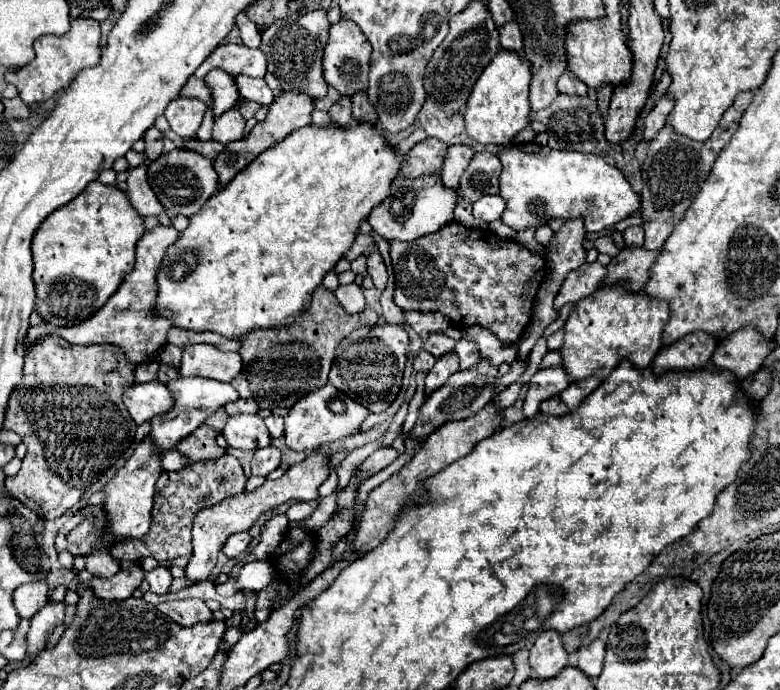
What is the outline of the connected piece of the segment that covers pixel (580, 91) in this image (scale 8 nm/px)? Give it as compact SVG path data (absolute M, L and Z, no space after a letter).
M564 72L564 76L560 76L558 88L562 94L568 94L568 96L586 96L588 94L588 88L580 80L576 80L576 76L572 76L570 72Z

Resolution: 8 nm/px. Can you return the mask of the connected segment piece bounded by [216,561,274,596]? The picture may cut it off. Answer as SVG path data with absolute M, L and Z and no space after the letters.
M254 561L242 567L237 577L232 577L226 584L216 584L216 592L220 596L232 596L241 590L260 591L266 588L273 580L274 568L267 561Z

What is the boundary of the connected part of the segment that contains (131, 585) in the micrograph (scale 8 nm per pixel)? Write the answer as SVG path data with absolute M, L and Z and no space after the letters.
M135 562L130 569L122 570L110 578L90 578L88 582L80 582L76 592L82 596L84 590L90 590L98 600L126 600L140 586L142 580L144 580L144 570L140 562Z

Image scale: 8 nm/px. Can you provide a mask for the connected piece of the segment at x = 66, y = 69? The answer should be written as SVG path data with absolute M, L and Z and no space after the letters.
M72 18L70 30L64 36L42 36L34 42L36 58L16 72L8 72L6 80L18 88L20 98L26 104L52 98L58 90L68 88L78 72L96 66L100 62L100 24L88 18Z

